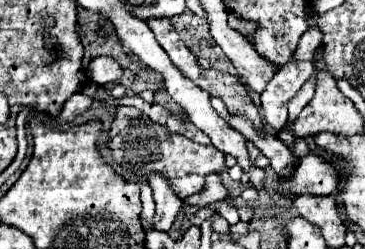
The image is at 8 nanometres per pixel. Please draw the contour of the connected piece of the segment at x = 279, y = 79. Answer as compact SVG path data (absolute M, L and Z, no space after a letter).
M295 63L295 65L283 65L267 89L261 93L261 105L263 105L263 115L267 123L273 129L283 129L287 123L287 103L289 99L301 89L301 85L311 77L313 73L313 63Z

